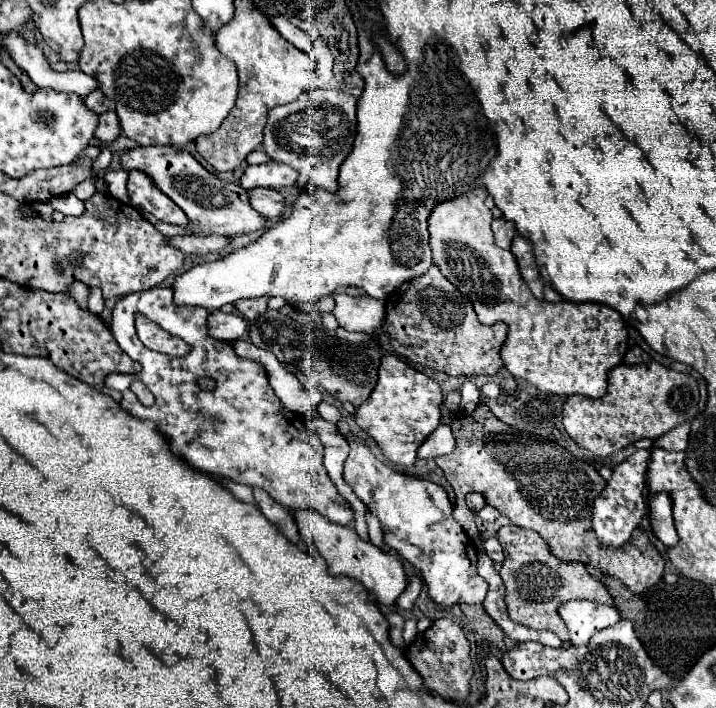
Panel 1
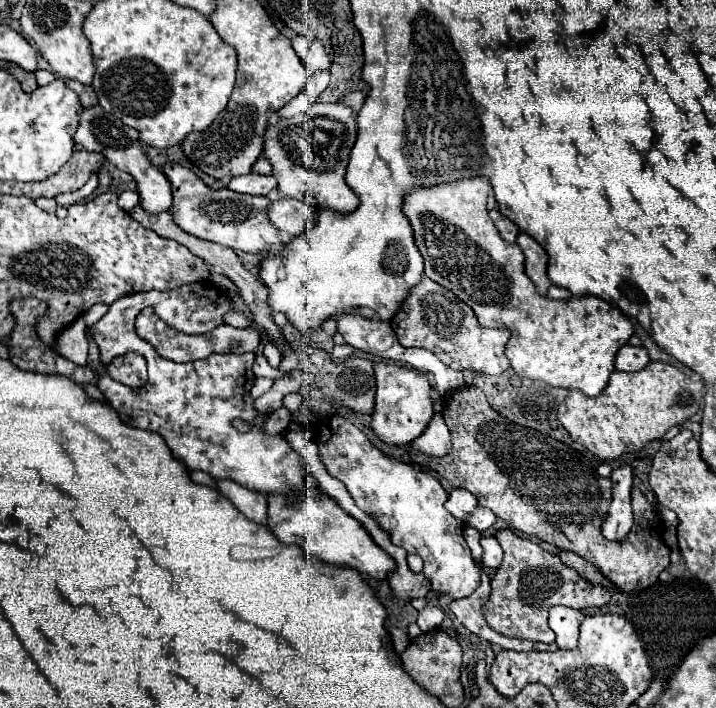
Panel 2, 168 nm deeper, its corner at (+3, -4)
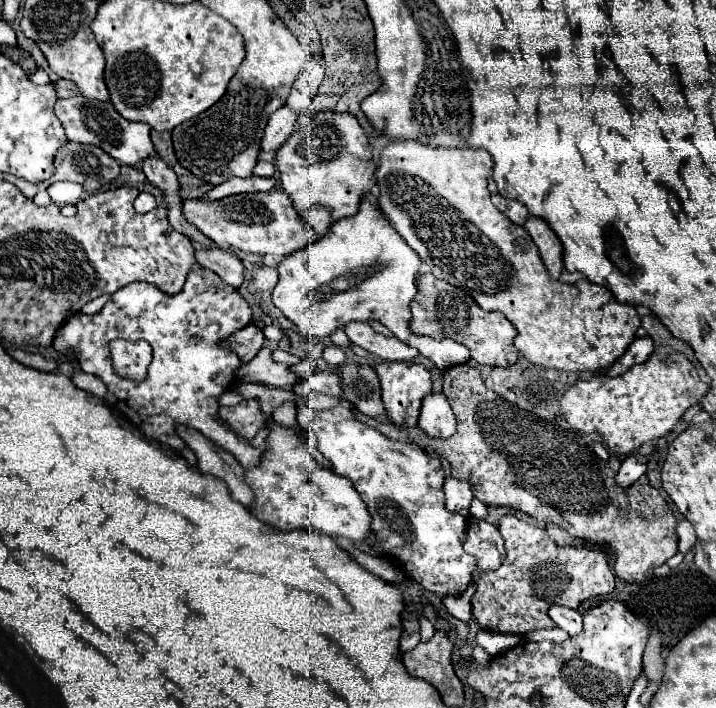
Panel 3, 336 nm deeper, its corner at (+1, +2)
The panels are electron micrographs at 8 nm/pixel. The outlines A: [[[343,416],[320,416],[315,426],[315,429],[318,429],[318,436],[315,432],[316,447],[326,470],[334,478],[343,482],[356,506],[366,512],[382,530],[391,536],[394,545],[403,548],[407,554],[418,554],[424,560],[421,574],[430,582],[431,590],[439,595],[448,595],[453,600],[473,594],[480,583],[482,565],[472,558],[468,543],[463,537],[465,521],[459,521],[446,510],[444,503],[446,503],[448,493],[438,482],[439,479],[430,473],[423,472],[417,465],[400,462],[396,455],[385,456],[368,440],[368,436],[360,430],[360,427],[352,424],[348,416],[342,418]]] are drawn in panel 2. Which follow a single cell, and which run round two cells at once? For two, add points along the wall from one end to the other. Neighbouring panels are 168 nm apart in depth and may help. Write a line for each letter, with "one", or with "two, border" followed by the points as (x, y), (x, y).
A: one

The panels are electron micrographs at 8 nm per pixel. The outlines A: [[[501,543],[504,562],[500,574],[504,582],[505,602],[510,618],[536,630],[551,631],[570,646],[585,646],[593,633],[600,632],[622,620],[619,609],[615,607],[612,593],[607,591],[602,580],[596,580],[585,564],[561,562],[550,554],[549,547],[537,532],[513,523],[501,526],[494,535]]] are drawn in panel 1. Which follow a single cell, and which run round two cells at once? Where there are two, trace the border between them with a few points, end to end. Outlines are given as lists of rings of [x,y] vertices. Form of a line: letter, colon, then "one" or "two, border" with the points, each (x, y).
A: two, border (613, 605), (584, 599), (566, 601), (559, 608), (559, 615), (568, 629), (569, 643)

